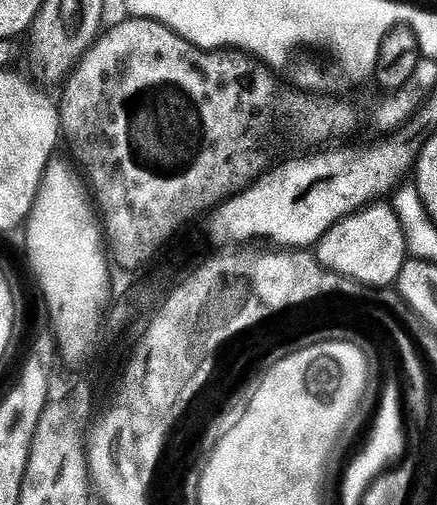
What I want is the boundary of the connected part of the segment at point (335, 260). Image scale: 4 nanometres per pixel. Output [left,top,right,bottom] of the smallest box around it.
[317,202,409,289]

